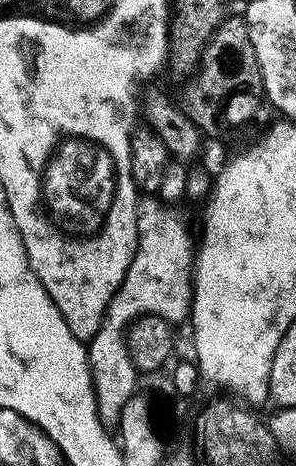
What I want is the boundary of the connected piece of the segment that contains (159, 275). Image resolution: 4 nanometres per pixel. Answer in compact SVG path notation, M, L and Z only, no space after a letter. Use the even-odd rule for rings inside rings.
M156 197L144 198L136 204L138 241L136 252L130 261L130 269L126 269L126 277L118 293L114 293L98 333L94 333L94 337L86 343L96 408L100 419L109 429L119 428L120 414L126 401L130 401L138 391L138 372L128 355L128 328L141 315L187 316L192 309L194 235L188 232L183 217L172 208L175 206Z

